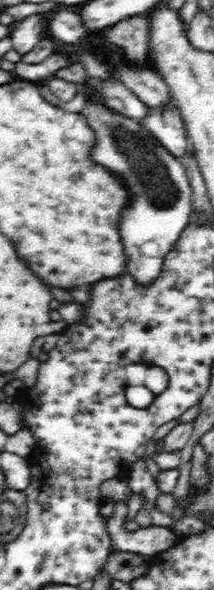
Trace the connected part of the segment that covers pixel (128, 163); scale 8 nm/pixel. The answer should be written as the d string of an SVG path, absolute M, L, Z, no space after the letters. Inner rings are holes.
M84 84L79 85L77 91L86 99L80 113L86 115L96 135L96 147L92 151L94 163L110 169L132 193L132 201L126 211L122 211L120 235L130 275L139 285L150 287L162 273L163 259L174 249L190 223L192 186L186 168L140 122L108 108L102 94L88 98L90 90Z

